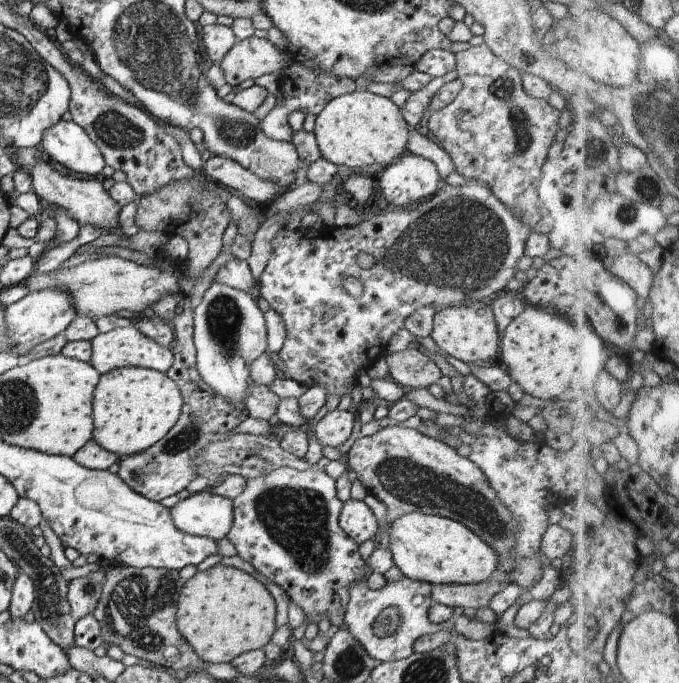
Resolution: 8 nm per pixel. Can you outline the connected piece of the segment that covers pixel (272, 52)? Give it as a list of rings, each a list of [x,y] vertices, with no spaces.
[[[253,35],[236,43],[225,55],[220,67],[224,71],[226,83],[238,87],[251,78],[284,73],[291,60],[290,53],[282,53],[266,38],[256,38]]]

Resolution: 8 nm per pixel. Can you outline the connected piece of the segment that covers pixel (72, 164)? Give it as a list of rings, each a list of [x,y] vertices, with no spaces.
[[[60,120],[41,135],[42,151],[46,151],[53,162],[84,176],[102,173],[105,161],[99,147],[88,134],[73,121]]]

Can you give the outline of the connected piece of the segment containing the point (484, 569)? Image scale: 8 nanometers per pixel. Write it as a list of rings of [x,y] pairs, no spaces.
[[[410,512],[396,520],[388,532],[393,562],[404,577],[434,585],[478,585],[494,577],[497,553],[474,532],[457,521]]]

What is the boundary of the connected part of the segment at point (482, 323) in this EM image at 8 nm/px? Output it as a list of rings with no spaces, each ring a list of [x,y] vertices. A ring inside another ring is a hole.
[[[490,300],[477,301],[470,305],[450,306],[436,311],[433,319],[432,340],[448,355],[464,363],[497,362],[499,357],[499,334]]]

